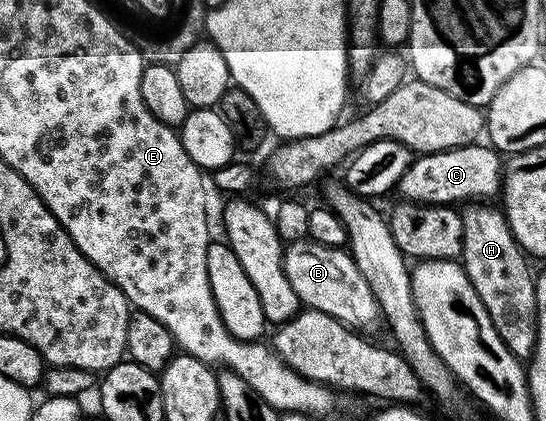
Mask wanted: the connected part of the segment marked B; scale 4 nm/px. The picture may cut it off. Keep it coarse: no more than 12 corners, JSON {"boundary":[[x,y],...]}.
{"boundary":[[308,239],[284,250],[302,306],[348,327],[379,317],[344,248]]}

